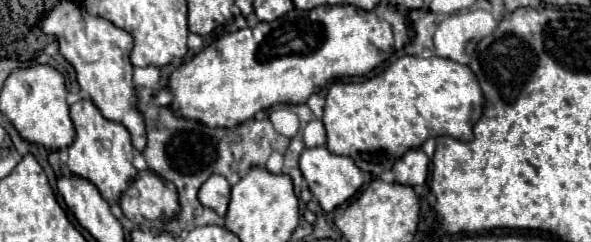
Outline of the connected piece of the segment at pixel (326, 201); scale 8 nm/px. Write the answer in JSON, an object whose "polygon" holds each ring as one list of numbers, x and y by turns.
{"polygon":[[326,147,304,149,304,155,300,155,300,171,302,171,304,179,308,181,312,195,318,199,320,207,328,213,334,211,336,207,340,207,342,203,346,203,350,197,354,197,364,183,362,171,352,163,352,159,348,159,344,155,332,155]]}

